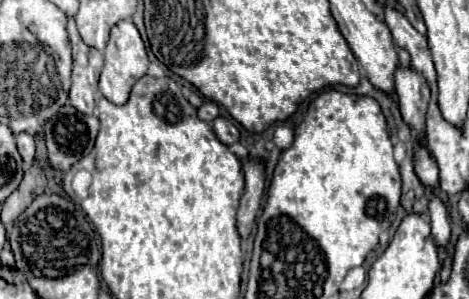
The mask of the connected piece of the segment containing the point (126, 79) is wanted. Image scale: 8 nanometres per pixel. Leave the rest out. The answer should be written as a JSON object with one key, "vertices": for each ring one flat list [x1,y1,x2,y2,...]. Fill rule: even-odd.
{"vertices":[[123,20,123,22,115,24,111,28,111,36,109,36,109,42,105,48,105,66,103,66,103,72,99,78,101,94,113,104,125,104,129,98,131,86,141,76,145,76,147,66,149,66,149,58,147,58,147,50,145,50,141,36,139,36,137,26,131,20]]}

